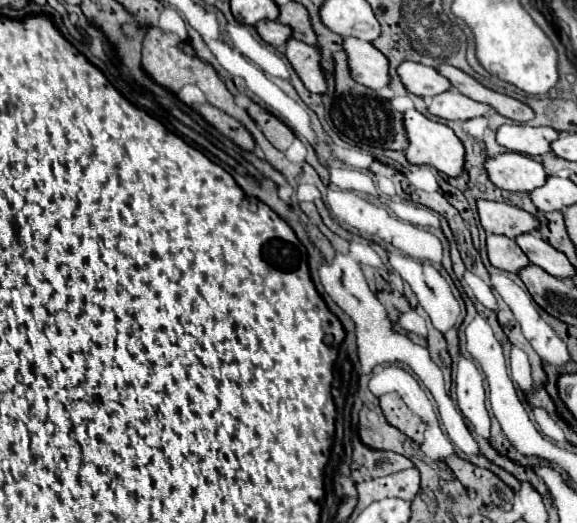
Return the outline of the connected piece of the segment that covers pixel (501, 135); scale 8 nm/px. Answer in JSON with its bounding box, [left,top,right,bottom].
[497,124,559,156]

